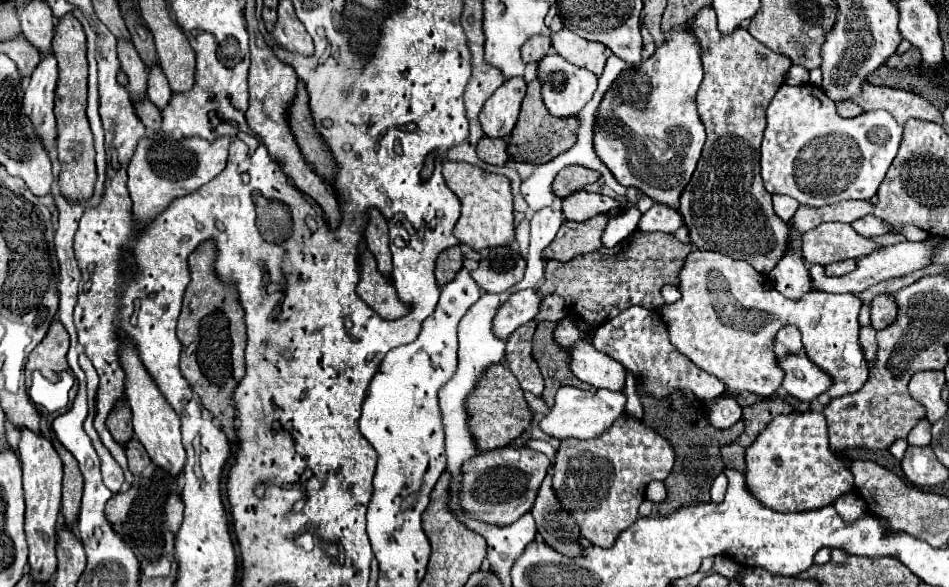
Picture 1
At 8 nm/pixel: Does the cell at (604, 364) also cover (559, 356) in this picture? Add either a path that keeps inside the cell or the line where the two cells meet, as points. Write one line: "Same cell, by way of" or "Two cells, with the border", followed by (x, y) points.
Two cells, with the border (557, 323), (553, 332), (553, 340), (569, 351), (570, 371), (580, 381)

